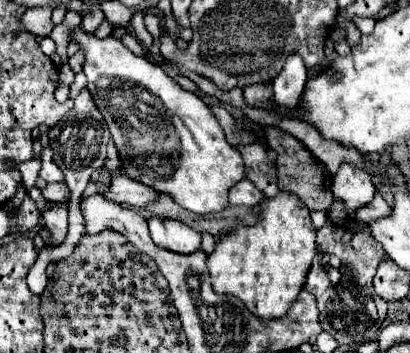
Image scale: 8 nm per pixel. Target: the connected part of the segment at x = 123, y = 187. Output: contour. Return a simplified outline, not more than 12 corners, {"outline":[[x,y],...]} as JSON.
{"outline":[[121,173],[101,195],[119,205],[145,209],[151,189]]}

